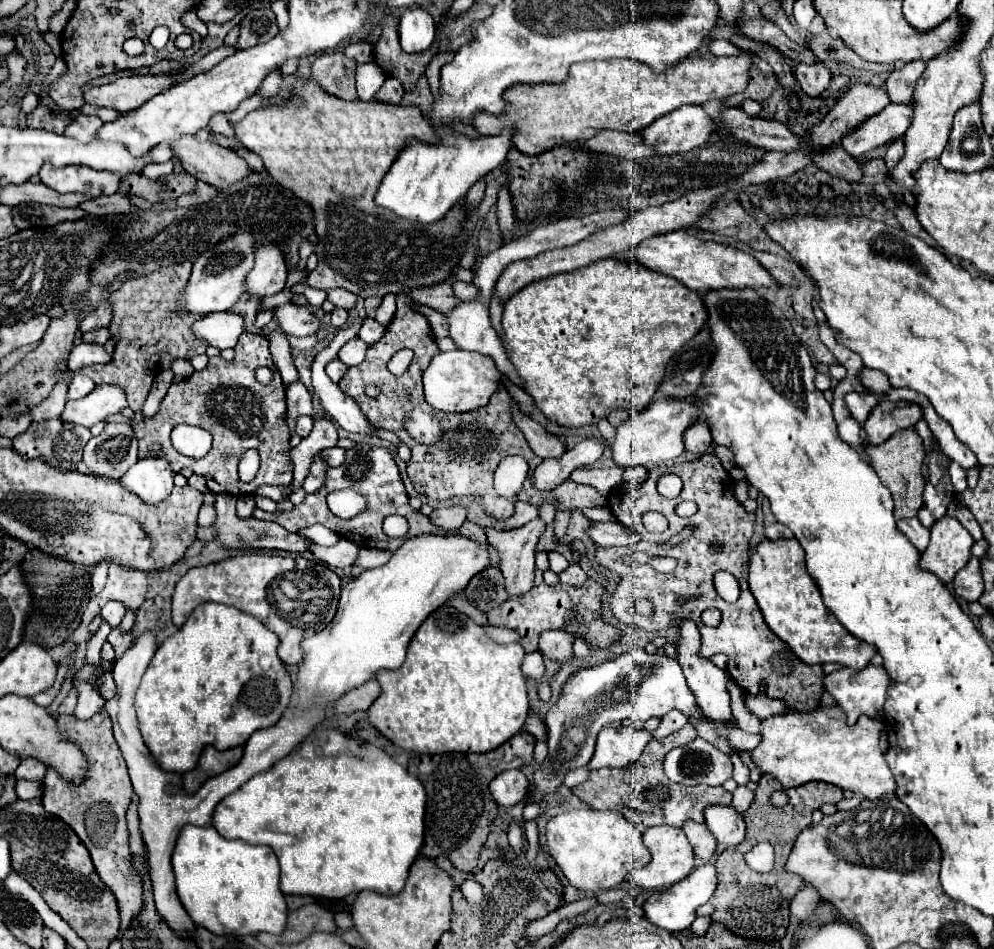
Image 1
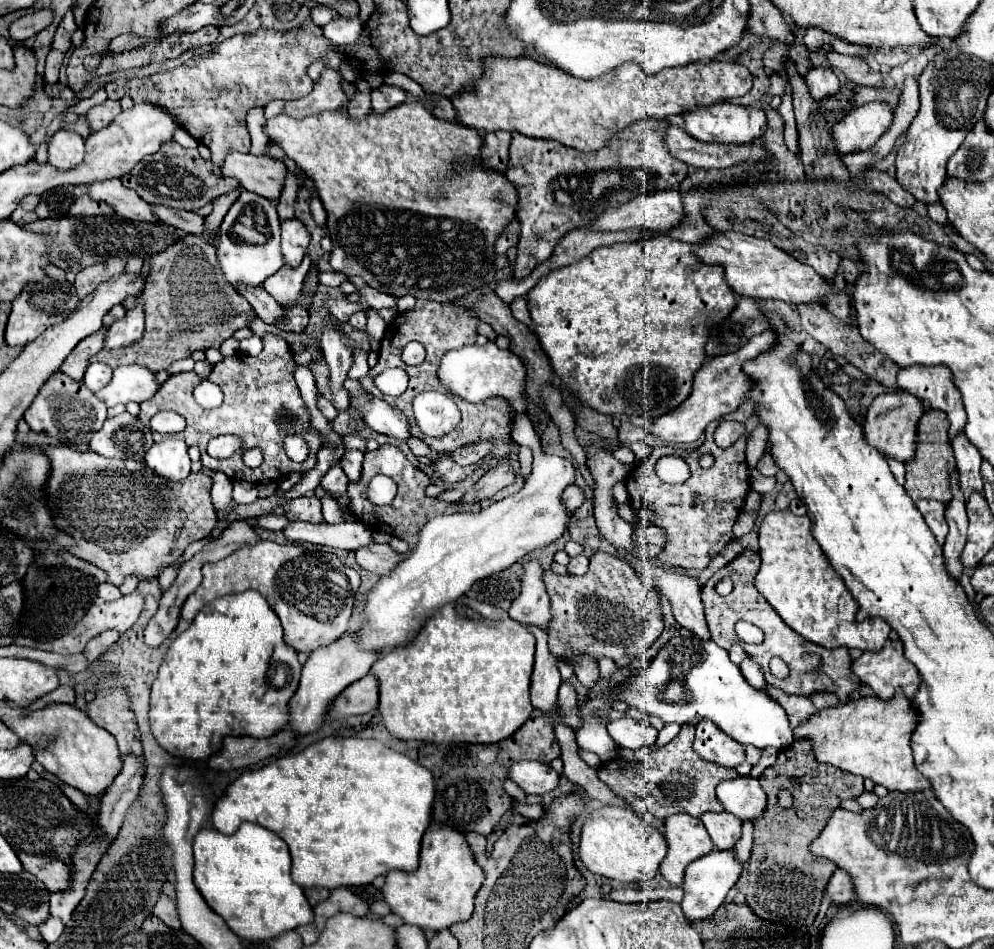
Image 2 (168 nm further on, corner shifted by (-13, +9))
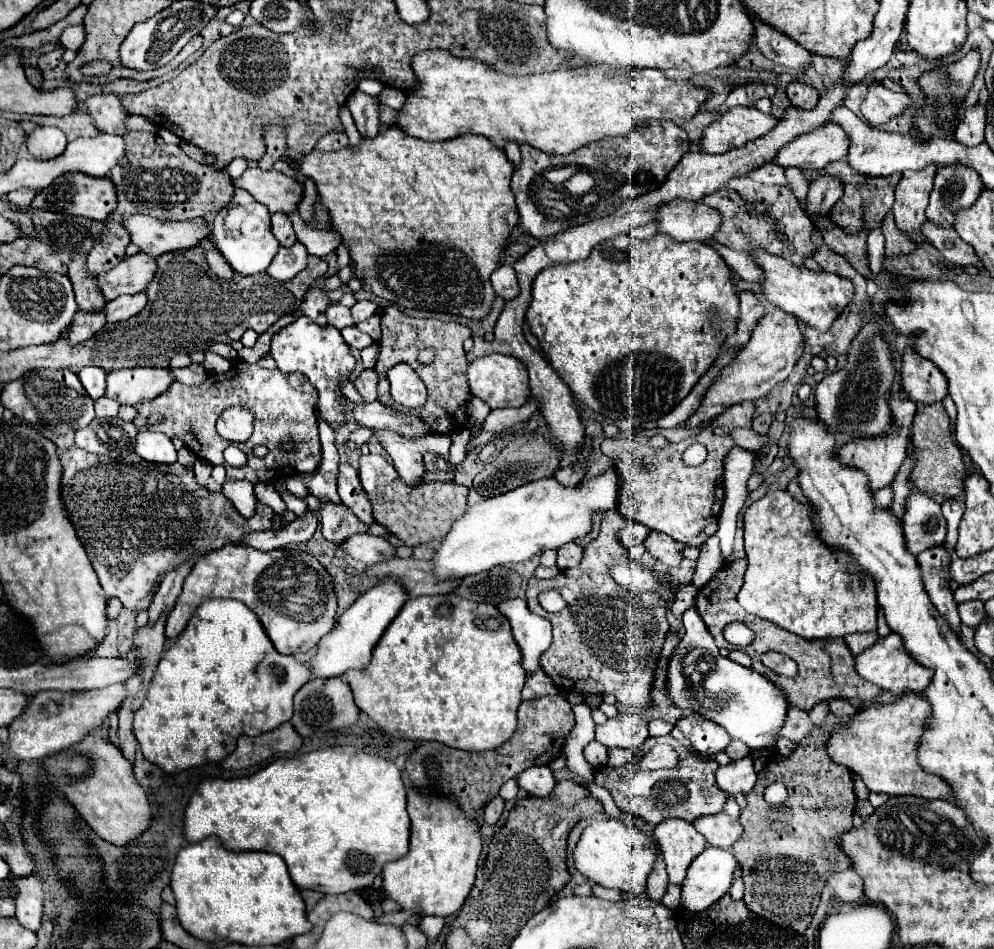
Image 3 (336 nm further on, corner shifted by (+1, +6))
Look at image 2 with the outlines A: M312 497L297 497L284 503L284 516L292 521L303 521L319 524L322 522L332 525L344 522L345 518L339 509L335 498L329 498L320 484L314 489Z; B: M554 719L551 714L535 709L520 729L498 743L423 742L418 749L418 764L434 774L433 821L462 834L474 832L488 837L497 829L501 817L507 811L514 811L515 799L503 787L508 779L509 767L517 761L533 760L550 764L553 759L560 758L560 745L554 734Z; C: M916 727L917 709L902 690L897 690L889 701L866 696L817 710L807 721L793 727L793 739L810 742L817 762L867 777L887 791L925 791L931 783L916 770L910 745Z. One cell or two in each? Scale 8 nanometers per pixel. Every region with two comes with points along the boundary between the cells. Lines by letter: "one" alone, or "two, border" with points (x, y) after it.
A: two, border (315, 494), (321, 501), (321, 515), (324, 521)
B: one
C: one

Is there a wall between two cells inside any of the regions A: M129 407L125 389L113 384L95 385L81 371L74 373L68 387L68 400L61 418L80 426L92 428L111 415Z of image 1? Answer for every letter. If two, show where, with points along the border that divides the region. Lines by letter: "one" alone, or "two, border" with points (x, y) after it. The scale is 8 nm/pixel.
A: two, border (96, 385), (82, 397), (68, 399)

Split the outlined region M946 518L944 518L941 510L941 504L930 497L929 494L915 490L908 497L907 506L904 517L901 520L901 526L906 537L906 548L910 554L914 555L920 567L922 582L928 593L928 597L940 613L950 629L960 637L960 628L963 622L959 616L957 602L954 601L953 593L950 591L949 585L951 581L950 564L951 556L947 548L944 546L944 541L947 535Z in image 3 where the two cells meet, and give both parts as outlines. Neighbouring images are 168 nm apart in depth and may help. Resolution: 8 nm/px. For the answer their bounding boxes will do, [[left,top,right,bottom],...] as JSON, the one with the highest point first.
[[901,492,946,557],[916,545,963,637]]

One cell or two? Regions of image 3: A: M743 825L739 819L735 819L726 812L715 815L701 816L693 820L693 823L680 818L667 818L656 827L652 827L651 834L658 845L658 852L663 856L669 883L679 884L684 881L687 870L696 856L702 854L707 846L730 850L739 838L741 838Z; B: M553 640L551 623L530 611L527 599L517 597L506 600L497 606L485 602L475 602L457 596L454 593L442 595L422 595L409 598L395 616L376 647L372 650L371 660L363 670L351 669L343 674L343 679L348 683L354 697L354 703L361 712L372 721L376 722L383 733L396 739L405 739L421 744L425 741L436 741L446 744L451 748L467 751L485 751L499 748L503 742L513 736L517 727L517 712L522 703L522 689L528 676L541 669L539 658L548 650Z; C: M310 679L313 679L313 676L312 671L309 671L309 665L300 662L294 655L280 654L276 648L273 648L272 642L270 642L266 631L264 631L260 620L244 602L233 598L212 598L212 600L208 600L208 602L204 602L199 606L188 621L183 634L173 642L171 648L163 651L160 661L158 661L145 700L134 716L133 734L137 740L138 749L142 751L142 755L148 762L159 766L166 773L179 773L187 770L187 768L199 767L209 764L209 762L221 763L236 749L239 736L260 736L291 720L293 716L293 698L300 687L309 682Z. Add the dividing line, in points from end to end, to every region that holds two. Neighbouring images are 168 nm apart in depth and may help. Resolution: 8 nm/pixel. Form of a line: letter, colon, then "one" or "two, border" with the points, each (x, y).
A: two, border (693, 823), (703, 835), (708, 845)
B: two, border (497, 606), (499, 611), (508, 620), (511, 634), (521, 653), (521, 664), (526, 677)
C: one

